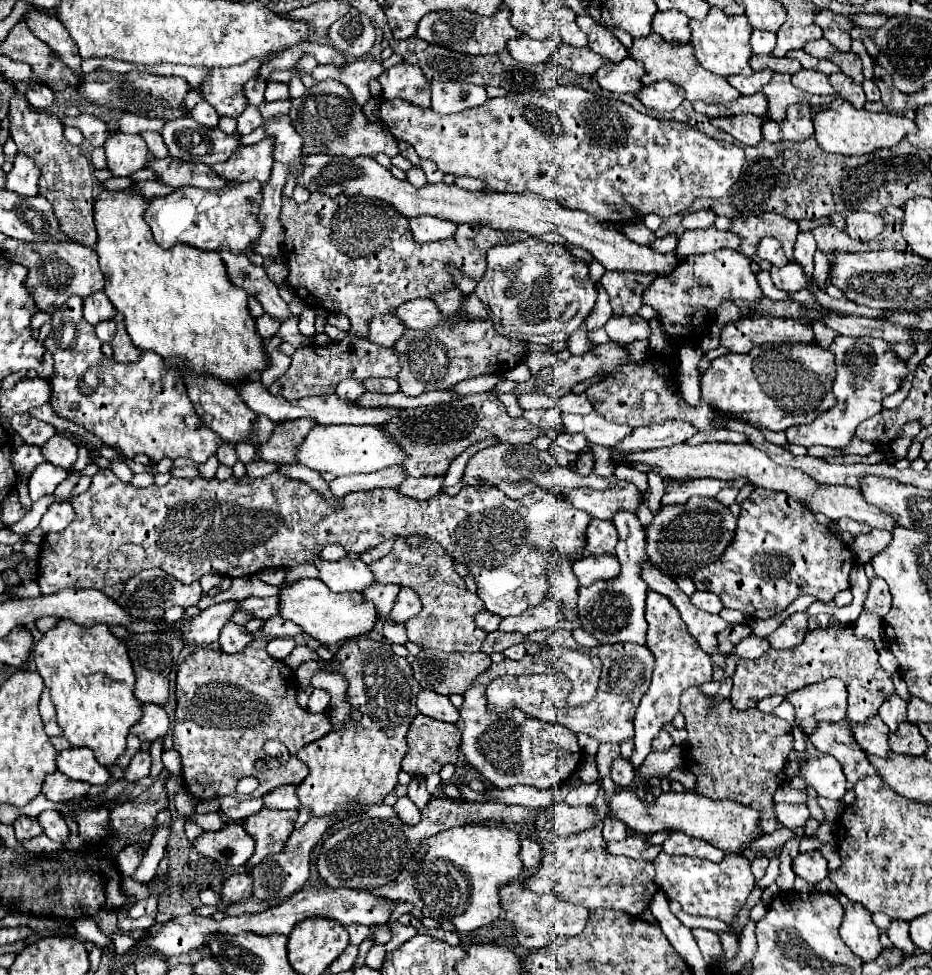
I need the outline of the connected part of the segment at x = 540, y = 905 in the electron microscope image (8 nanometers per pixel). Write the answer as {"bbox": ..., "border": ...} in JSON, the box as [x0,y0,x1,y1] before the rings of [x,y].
{"bbox":[500,872,588,950],"border":[[[526,872],[524,878],[518,878],[514,882],[500,884],[500,906],[504,910],[502,920],[506,922],[506,928],[516,930],[516,940],[526,950],[538,950],[550,944],[552,940],[560,936],[576,936],[584,930],[584,924],[588,920],[588,910],[580,904],[570,904],[562,900],[558,894],[536,894],[530,888],[526,888],[526,878],[530,874]]]}

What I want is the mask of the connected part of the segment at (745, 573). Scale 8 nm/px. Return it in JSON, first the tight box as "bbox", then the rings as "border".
{"bbox":[692,488,854,618],"border":[[[754,488],[752,494],[742,502],[742,512],[732,544],[716,564],[706,566],[704,570],[696,570],[692,580],[696,582],[698,590],[718,594],[726,608],[736,608],[748,616],[764,610],[764,618],[770,618],[776,614],[776,610],[786,610],[788,604],[800,594],[812,594],[822,602],[832,600],[840,590],[848,588],[848,574],[852,566],[854,556],[848,552],[848,546],[844,546],[844,542],[830,528],[818,524],[810,512],[802,512],[802,504],[798,504],[798,500],[790,500],[786,492]]]}

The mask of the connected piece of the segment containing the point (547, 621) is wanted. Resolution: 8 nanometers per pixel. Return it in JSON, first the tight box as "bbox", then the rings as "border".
{"bbox":[500,598,566,634],"border":[[[544,598],[542,604],[528,608],[520,616],[504,618],[500,624],[502,632],[520,632],[520,634],[530,634],[542,628],[552,628],[558,622],[562,622],[566,616],[562,612],[562,602],[556,598]]]}

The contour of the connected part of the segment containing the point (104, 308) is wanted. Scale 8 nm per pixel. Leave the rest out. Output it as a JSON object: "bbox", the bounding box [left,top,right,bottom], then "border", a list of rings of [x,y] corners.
{"bbox":[84,292,116,326],"border":[[[96,292],[88,298],[84,298],[84,318],[96,326],[104,320],[112,320],[116,318],[116,308],[112,306],[112,302],[108,300],[108,296],[102,292]]]}

